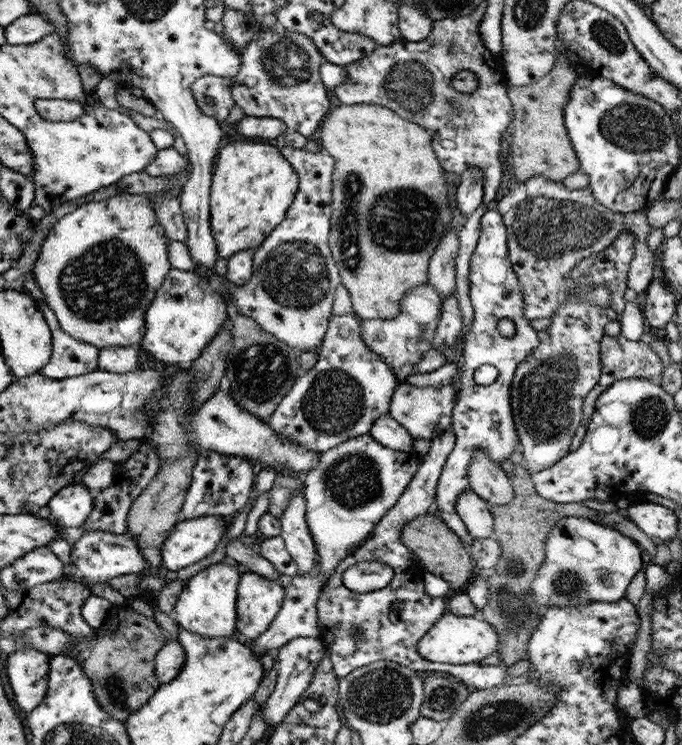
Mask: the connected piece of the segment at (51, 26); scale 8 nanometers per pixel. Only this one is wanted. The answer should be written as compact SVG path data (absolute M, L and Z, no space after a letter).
M30 13L5 27L8 45L28 45L55 32L55 22L44 15Z

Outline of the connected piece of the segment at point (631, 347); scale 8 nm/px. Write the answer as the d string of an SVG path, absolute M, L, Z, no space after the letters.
M619 334L618 336L604 335L600 341L600 366L601 375L598 384L588 392L588 395L584 397L583 407L581 410L582 420L581 425L576 429L574 436L571 440L570 450L572 452L576 450L584 440L592 413L596 408L596 401L598 397L602 395L604 390L612 386L613 382L624 380L625 378L648 378L654 379L660 377L663 369L666 367L662 364L662 360L658 357L658 354L650 347L648 343L634 340L630 342L625 336Z

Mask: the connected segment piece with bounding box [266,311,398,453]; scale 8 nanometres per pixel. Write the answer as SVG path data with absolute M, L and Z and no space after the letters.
M354 311L331 318L316 364L300 374L294 388L266 420L281 437L322 453L349 438L369 434L376 419L389 414L398 380L391 366L364 344L359 320Z

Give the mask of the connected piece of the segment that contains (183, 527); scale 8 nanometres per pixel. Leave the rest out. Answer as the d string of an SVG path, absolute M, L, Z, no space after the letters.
M200 517L179 520L161 548L162 571L171 575L181 568L210 556L227 532L226 519Z

